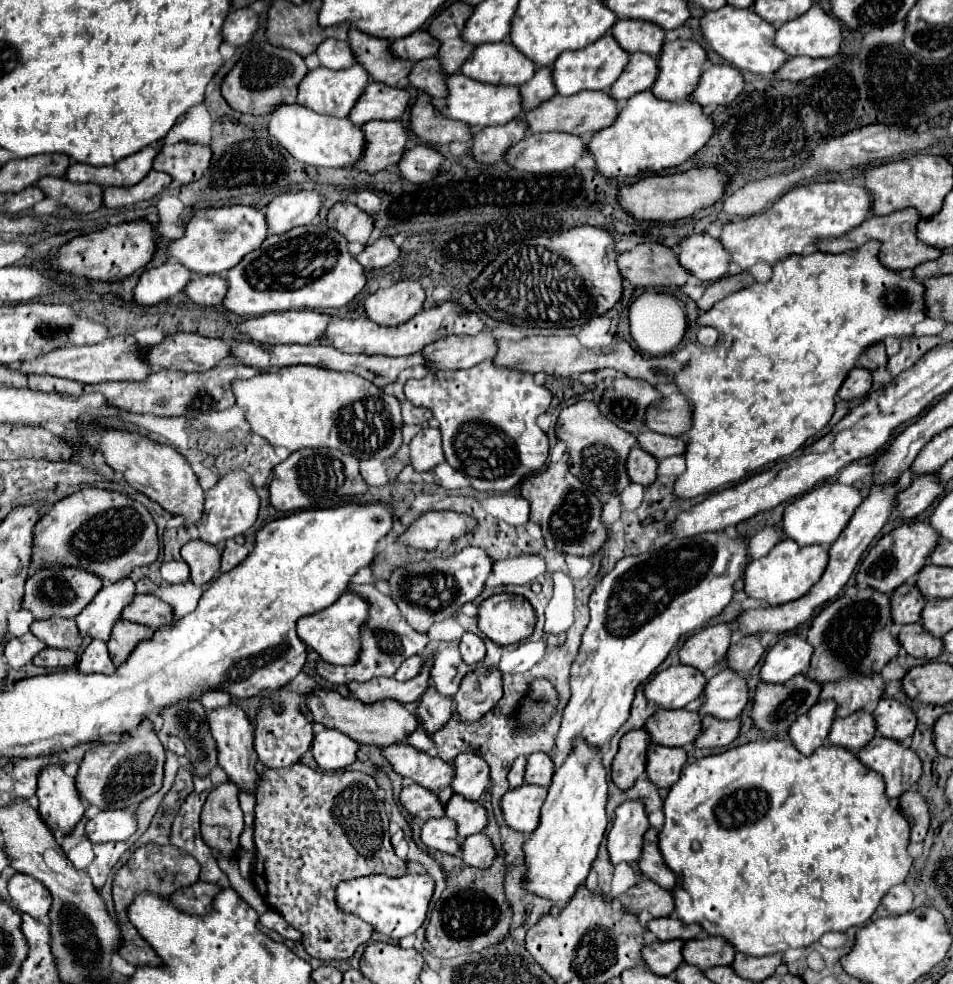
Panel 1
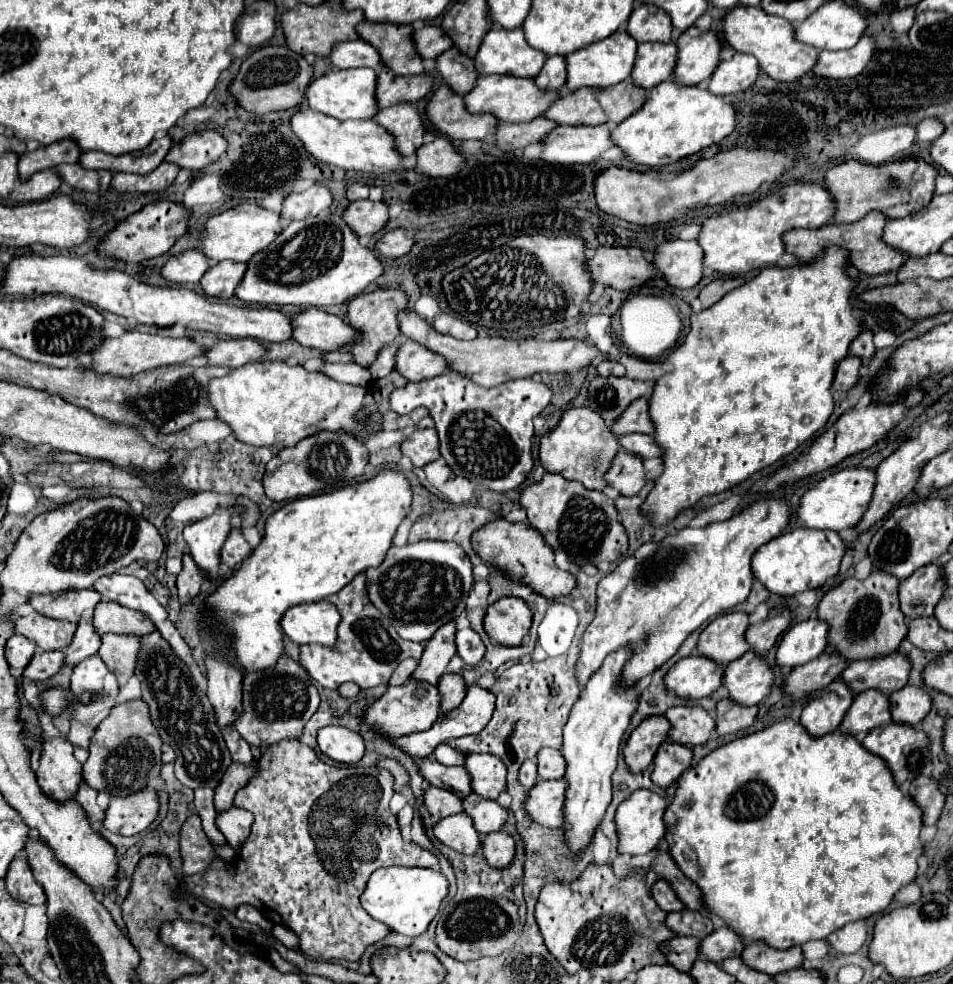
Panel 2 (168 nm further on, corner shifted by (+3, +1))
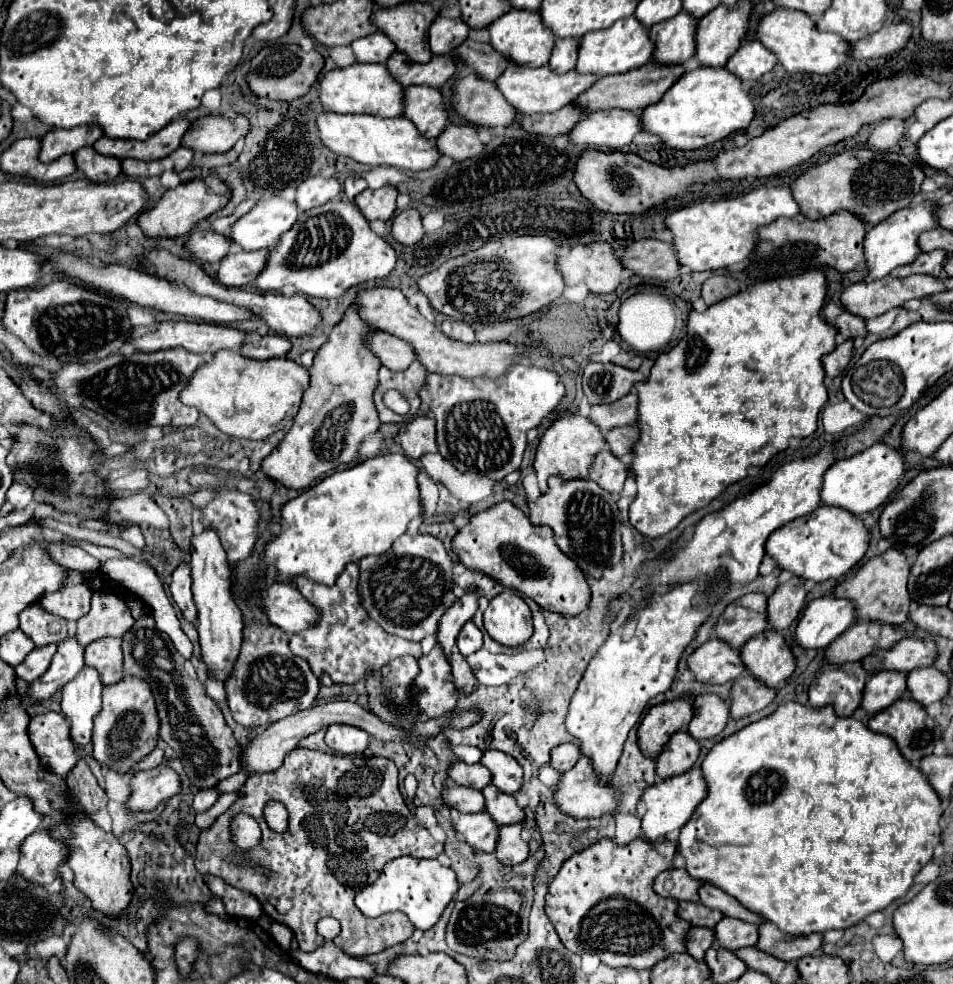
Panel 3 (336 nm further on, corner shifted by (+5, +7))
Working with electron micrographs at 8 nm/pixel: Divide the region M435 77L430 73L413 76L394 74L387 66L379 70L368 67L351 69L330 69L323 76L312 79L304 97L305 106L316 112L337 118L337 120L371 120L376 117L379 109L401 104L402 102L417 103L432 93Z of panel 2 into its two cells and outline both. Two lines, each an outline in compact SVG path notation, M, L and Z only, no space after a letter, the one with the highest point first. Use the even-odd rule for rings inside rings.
M387 66L377 70L376 98L380 109L401 104L402 102L417 103L432 93L435 77L430 73L413 76L394 74Z
M361 67L351 69L330 69L323 76L312 79L304 97L305 106L316 112L337 118L337 120L371 120L376 117L377 107L376 88L377 70L374 68Z

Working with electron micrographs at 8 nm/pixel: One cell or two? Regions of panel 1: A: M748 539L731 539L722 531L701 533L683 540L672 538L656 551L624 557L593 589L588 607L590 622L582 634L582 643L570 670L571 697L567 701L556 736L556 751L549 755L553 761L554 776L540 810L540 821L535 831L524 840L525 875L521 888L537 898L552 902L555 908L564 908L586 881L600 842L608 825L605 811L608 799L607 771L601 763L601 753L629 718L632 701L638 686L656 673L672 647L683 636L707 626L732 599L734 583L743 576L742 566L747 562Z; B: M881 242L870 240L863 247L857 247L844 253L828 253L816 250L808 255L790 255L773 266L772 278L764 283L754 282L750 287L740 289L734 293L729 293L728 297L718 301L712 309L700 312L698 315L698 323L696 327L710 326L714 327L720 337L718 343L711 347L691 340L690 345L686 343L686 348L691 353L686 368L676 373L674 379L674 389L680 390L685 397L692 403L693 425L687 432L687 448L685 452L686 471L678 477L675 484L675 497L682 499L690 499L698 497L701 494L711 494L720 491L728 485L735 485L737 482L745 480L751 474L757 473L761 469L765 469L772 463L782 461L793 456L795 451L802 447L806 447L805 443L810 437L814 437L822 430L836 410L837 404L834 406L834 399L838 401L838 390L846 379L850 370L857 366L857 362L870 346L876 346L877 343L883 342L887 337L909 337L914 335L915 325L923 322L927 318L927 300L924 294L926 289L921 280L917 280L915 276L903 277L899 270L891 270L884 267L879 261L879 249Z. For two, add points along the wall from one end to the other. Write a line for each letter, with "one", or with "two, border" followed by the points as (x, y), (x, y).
A: two, border (601, 751), (578, 738), (571, 752), (556, 770)
B: one

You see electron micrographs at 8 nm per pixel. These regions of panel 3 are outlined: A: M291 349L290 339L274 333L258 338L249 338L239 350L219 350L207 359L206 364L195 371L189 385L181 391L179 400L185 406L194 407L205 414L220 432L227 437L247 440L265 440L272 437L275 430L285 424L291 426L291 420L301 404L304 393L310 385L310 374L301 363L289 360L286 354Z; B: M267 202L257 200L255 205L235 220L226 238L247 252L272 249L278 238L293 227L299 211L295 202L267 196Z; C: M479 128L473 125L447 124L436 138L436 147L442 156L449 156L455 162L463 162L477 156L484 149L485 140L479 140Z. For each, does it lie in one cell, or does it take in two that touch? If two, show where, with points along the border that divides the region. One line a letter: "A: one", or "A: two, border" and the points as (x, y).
A: two, border (239, 350), (245, 357), (254, 359), (266, 359), (281, 355), (285, 357)
B: one
C: one

